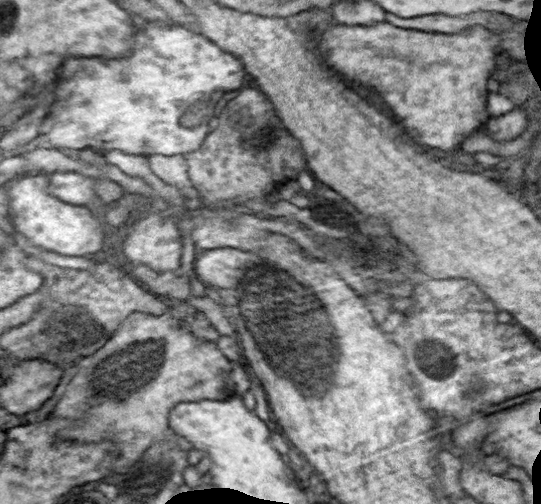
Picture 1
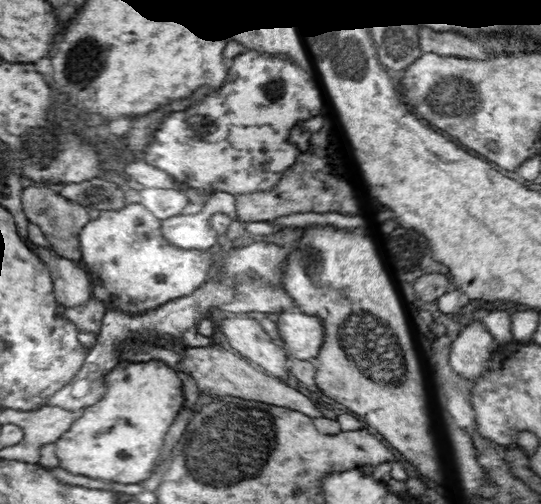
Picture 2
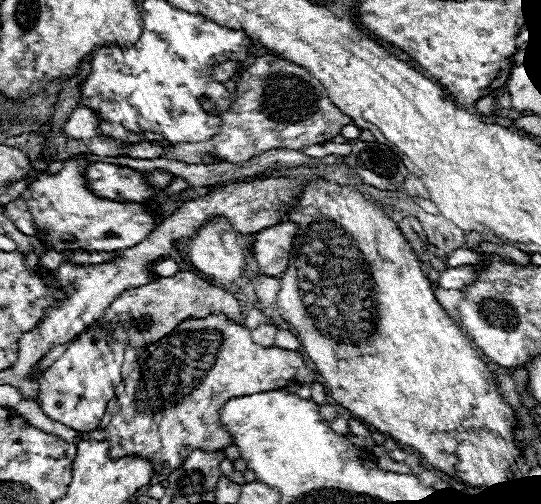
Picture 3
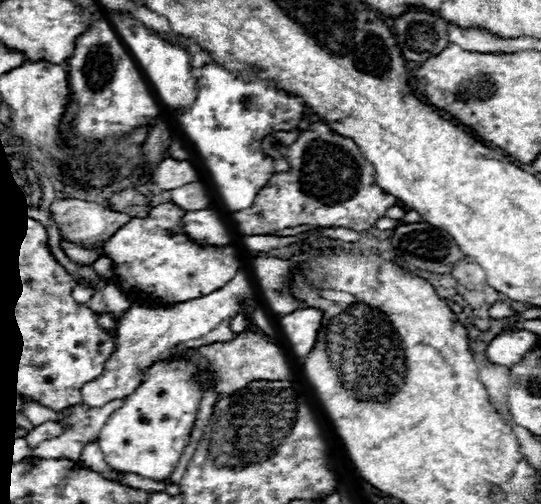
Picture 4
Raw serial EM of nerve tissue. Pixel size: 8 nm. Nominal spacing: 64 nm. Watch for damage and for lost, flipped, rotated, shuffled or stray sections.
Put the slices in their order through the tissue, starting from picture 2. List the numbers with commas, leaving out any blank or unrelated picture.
2, 4, 3, 1

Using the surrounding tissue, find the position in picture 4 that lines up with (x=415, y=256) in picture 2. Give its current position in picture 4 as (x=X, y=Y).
(x=446, y=251)

